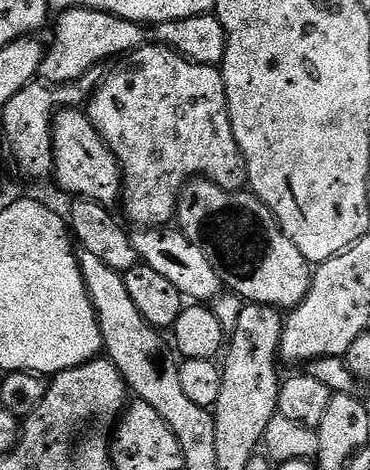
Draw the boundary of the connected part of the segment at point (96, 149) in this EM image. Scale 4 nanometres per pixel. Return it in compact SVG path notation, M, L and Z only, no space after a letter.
M63 107L54 114L52 151L52 177L53 180L58 180L58 185L64 192L76 193L74 195L77 198L98 201L107 207L119 204L122 195L122 168L118 166L118 156L111 151L108 143L104 143L89 116L81 108Z

